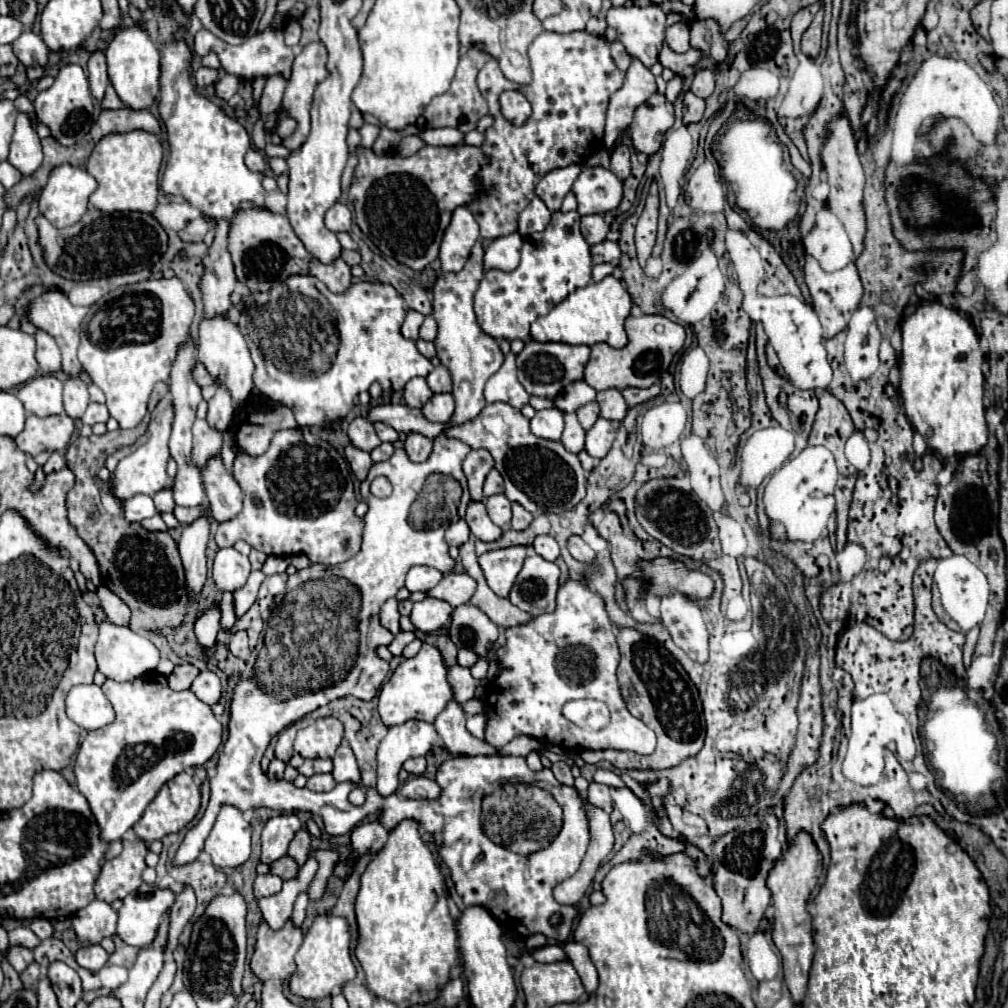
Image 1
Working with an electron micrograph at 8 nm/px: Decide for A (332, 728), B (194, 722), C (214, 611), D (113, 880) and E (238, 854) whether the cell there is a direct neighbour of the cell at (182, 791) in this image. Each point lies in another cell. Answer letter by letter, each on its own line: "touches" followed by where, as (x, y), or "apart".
A: apart
B: touches (155, 795)
C: apart
D: touches (140, 839)
E: apart

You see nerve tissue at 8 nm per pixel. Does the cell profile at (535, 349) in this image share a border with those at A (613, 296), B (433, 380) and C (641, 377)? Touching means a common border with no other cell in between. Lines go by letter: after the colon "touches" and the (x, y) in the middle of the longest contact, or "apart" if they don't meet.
A: touches (560, 342)
B: apart
C: touches (586, 363)

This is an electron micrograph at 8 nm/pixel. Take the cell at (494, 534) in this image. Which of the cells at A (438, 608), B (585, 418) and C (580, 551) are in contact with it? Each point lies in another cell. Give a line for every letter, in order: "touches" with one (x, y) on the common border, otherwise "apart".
A: apart
B: apart
C: apart

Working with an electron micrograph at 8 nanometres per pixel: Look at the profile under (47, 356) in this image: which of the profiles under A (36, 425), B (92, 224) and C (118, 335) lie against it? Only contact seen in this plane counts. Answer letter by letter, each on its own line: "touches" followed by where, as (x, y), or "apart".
A: apart
B: apart
C: apart

